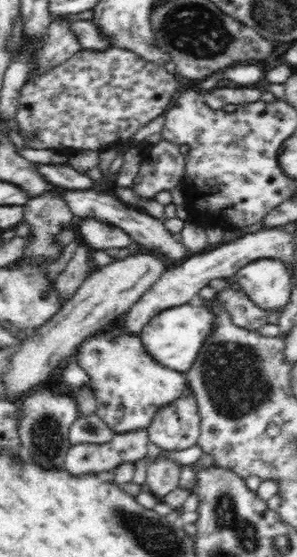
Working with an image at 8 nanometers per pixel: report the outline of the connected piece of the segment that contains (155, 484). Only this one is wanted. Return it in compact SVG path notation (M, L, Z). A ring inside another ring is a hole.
M158 458L151 464L148 463L143 489L152 493L159 501L162 500L176 489L180 468L180 464L168 459Z

